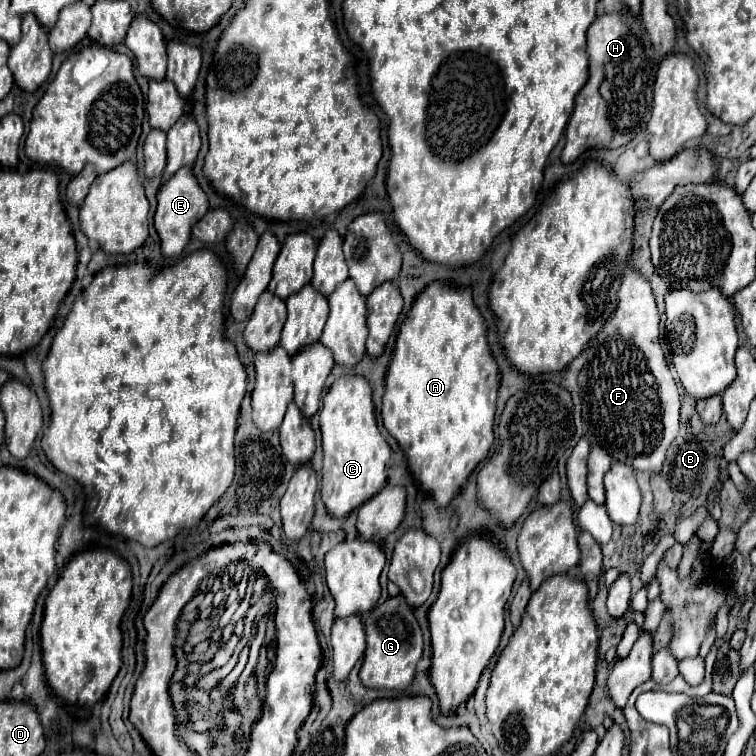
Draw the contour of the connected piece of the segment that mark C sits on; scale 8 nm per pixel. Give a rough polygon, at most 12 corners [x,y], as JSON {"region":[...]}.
{"region":[[342,375],[322,401],[322,501],[346,517],[386,485],[372,389]]}

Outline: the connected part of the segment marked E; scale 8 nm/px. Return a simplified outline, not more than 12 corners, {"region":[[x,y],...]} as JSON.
{"region":[[190,167],[158,191],[154,225],[162,253],[176,257],[208,197]]}

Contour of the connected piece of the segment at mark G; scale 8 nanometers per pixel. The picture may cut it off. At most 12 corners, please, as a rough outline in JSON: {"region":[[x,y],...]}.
{"region":[[402,595],[366,623],[360,679],[406,689],[422,657],[422,631]]}

